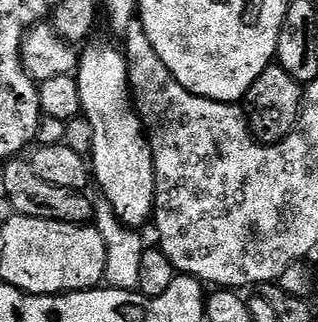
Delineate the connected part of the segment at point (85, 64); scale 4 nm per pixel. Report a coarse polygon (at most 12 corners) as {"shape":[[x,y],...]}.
{"shape":[[86,45],[75,77],[91,174],[126,226],[153,216],[155,168],[129,59]]}

